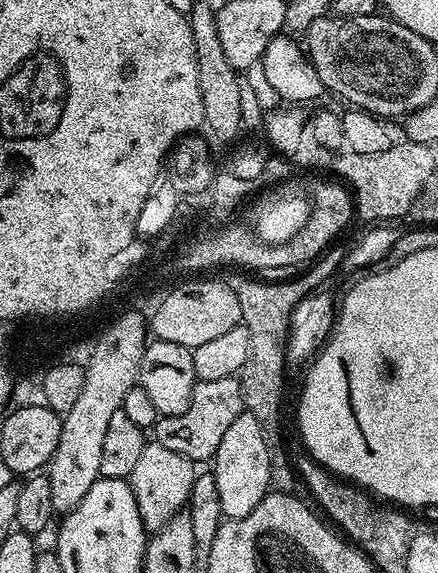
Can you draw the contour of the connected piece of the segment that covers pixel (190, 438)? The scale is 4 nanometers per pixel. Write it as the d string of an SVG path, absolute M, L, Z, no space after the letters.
M238 376L208 381L196 380L189 407L179 415L160 416L153 426L154 440L161 447L169 447L169 451L177 451L177 455L193 463L210 462L217 447L221 447L221 438L225 436L225 431L229 431L233 419L237 419L237 415L244 411L243 389L239 385Z

